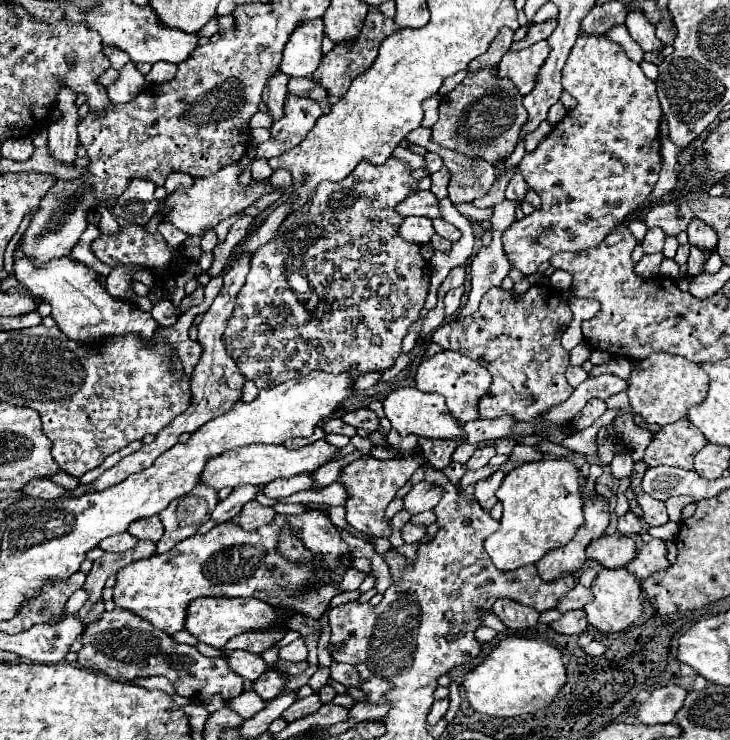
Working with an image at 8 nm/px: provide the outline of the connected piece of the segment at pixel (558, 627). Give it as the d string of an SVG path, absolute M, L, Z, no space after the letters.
M572 610L572 612L566 612L560 620L552 622L550 626L560 634L570 636L570 634L582 634L588 628L588 622L586 622L586 614L582 610Z

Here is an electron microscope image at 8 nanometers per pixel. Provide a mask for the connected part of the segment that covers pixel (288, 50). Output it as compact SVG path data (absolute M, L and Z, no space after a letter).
M322 18L300 22L284 46L280 70L288 76L310 76L322 58L322 36Z

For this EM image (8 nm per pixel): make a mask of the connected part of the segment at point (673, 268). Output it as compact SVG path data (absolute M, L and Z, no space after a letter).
M664 258L664 260L662 260L662 264L660 264L660 274L662 274L662 276L676 278L678 272L680 272L680 266L678 266L674 260L670 260L670 258Z

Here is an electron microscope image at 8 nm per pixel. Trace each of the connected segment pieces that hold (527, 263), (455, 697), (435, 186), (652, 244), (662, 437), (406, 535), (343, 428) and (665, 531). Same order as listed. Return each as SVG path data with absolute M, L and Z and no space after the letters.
M580 34L562 70L562 86L576 98L576 108L554 126L534 152L526 152L518 164L528 186L540 196L542 206L520 222L514 222L502 236L508 260L524 276L534 274L542 262L558 252L580 252L598 246L604 236L614 232L646 202L662 168L658 134L662 108L656 96L656 84L646 78L642 68L632 62L618 44L604 36Z
M450 682L448 690L450 690L450 708L448 708L448 712L446 712L446 720L452 722L454 714L456 714L458 708L460 708L460 694L458 694L458 686L456 686L454 682Z
M440 168L438 172L434 172L432 176L432 188L430 188L430 192L438 198L438 200L442 200L442 198L446 198L448 196L448 180L450 180L450 174L448 174L448 170L446 168Z
M650 228L642 240L642 248L644 254L654 254L654 252L662 252L664 248L664 238L666 234L660 228Z
M688 418L664 426L644 452L648 466L676 466L690 470L696 452L706 444L706 438Z
M408 522L408 524L402 528L402 538L404 538L404 542L412 544L412 542L418 542L418 540L424 536L424 532L426 532L424 526L412 526L412 524Z
M332 418L332 420L328 420L324 426L324 432L336 432L336 434L346 434L346 436L354 436L356 434L356 430L352 428L352 426L348 426L348 424L344 424L340 418Z
M668 521L662 526L651 527L648 533L655 538L662 538L663 540L670 540L676 538L678 535L680 525L678 523Z

